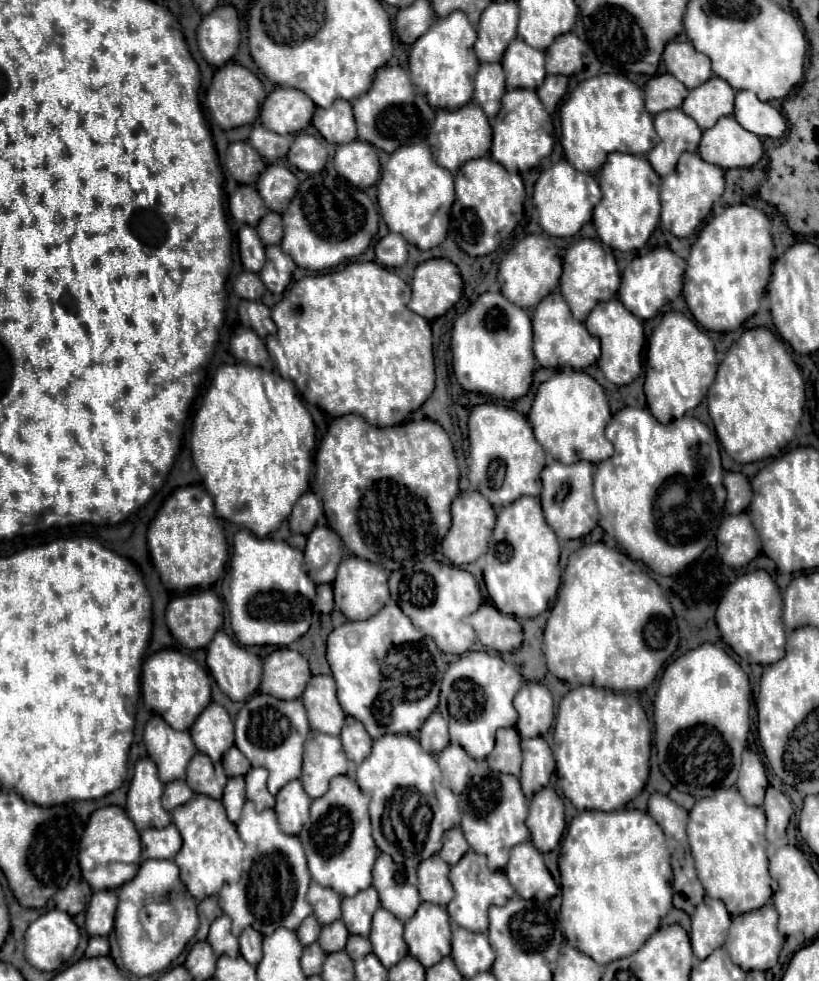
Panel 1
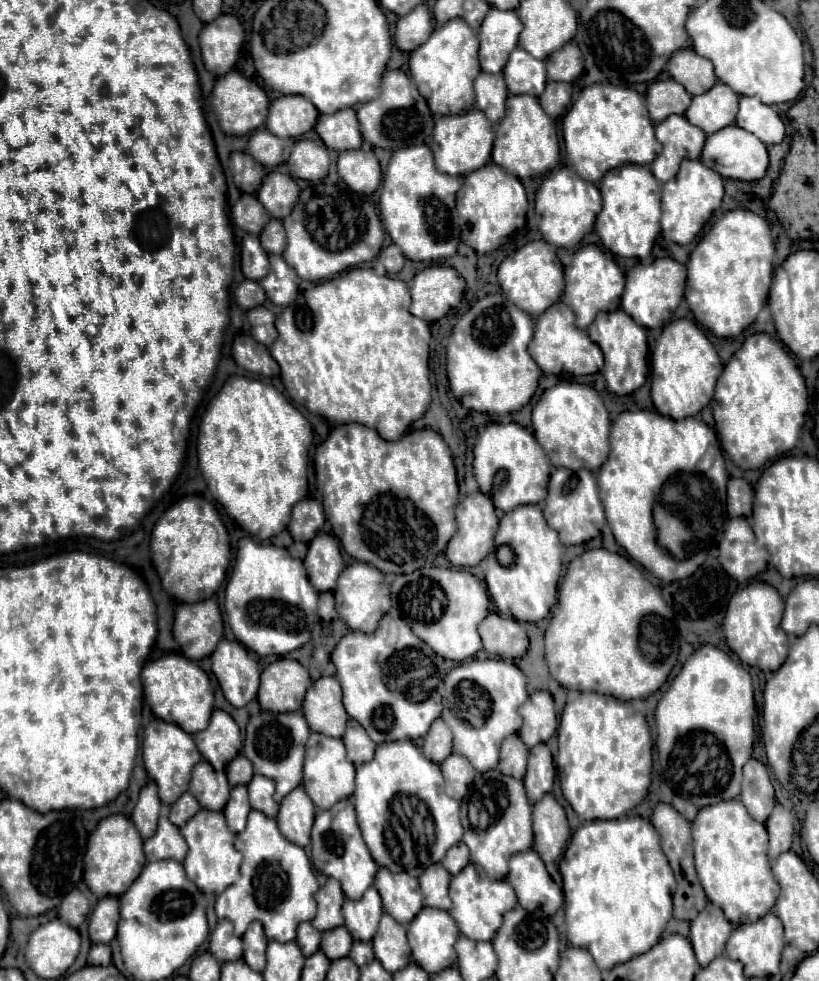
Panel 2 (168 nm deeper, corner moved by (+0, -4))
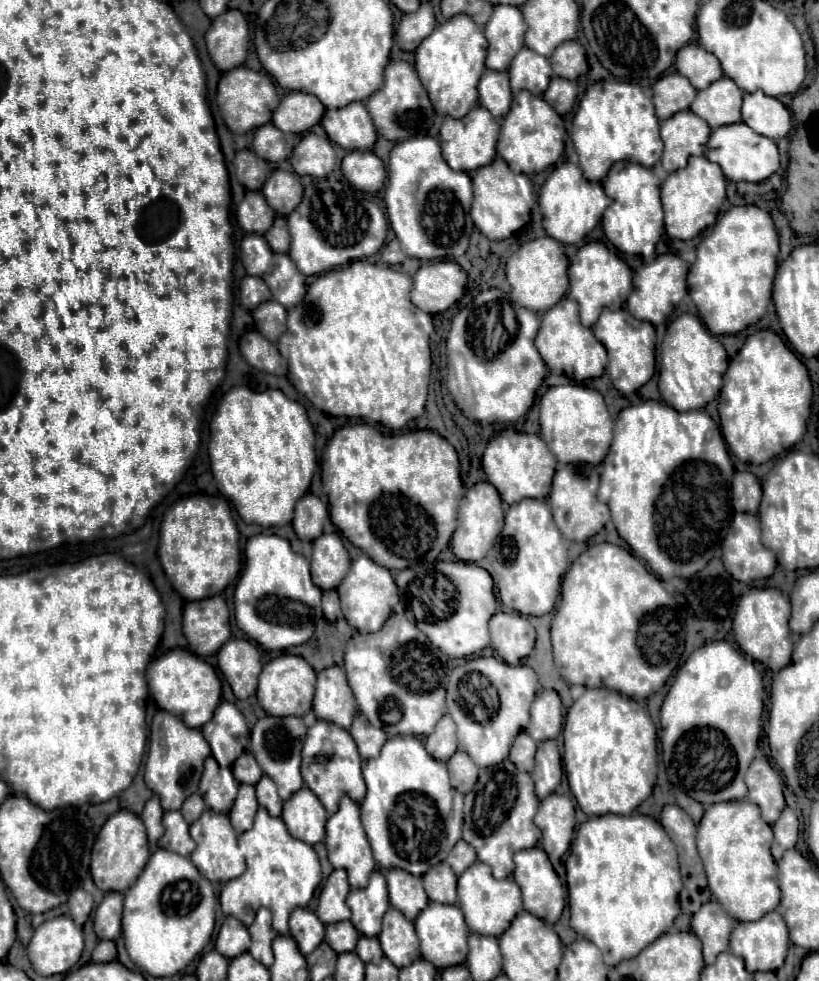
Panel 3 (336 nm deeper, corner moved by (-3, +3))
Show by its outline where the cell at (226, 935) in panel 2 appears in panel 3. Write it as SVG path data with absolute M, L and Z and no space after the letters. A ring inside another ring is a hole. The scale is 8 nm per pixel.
M228 916L218 932L216 950L226 958L234 958L240 956L242 952L248 952L248 948L250 948L250 934L246 926L240 920Z

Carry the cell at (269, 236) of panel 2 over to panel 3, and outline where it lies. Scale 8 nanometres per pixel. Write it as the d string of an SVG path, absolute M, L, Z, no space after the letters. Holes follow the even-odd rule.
M278 216L270 228L270 232L264 234L266 242L270 244L270 248L274 252L280 252L280 254L286 254L288 248L290 248L290 234L288 234L288 226L286 226L286 218L284 216Z

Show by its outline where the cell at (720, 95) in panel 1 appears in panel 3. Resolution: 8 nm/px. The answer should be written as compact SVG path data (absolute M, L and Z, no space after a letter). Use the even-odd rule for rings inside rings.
M724 76L710 84L706 90L700 90L690 110L702 120L706 120L712 130L716 130L720 126L740 122L740 106L742 90L730 78Z

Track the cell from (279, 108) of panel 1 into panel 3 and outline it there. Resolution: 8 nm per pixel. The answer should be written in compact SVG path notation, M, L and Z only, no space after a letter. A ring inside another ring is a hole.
M288 92L274 110L272 122L282 132L300 134L318 124L322 114L324 114L324 104L316 96L306 92Z

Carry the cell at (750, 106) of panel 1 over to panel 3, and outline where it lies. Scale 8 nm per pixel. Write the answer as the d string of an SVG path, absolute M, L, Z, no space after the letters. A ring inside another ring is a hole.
M762 90L744 94L742 120L756 132L766 138L784 138L792 128L792 118L786 106L772 96L766 96Z

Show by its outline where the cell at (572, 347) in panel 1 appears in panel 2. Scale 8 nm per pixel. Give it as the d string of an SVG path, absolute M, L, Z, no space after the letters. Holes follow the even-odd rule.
M557 301L543 315L539 315L533 341L529 343L529 355L545 375L591 375L603 367L603 353L595 343L591 343L587 331L575 325L575 315L563 301Z

